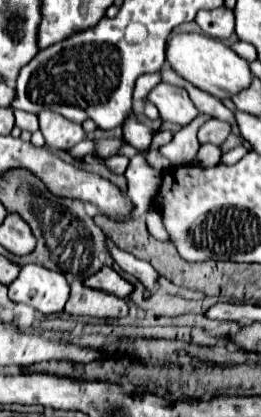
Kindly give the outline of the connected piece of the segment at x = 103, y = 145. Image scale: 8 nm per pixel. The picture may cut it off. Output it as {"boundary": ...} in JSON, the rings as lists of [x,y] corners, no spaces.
{"boundary":[[[95,139],[95,143],[97,143],[99,155],[101,155],[103,159],[107,159],[107,157],[115,155],[127,141],[125,141],[125,139]]]}

